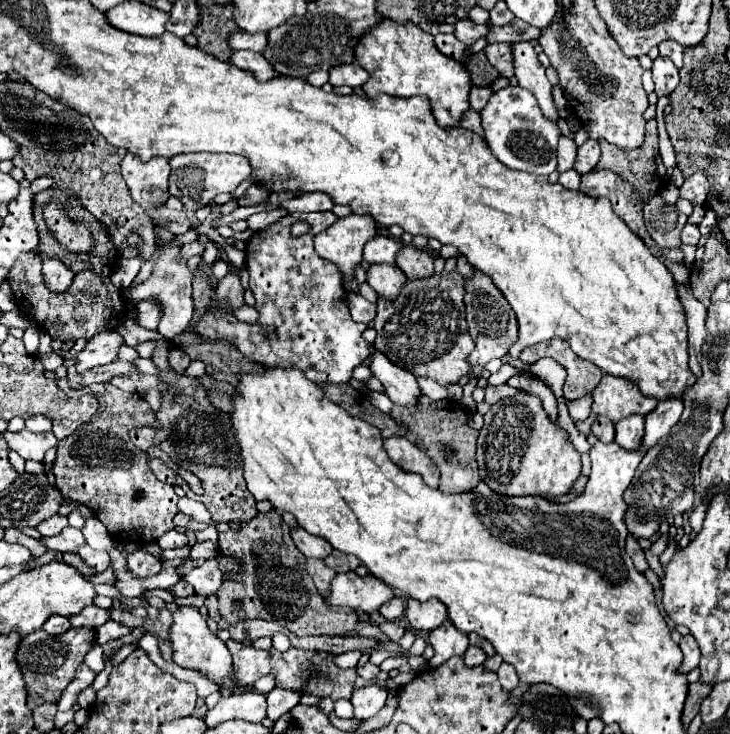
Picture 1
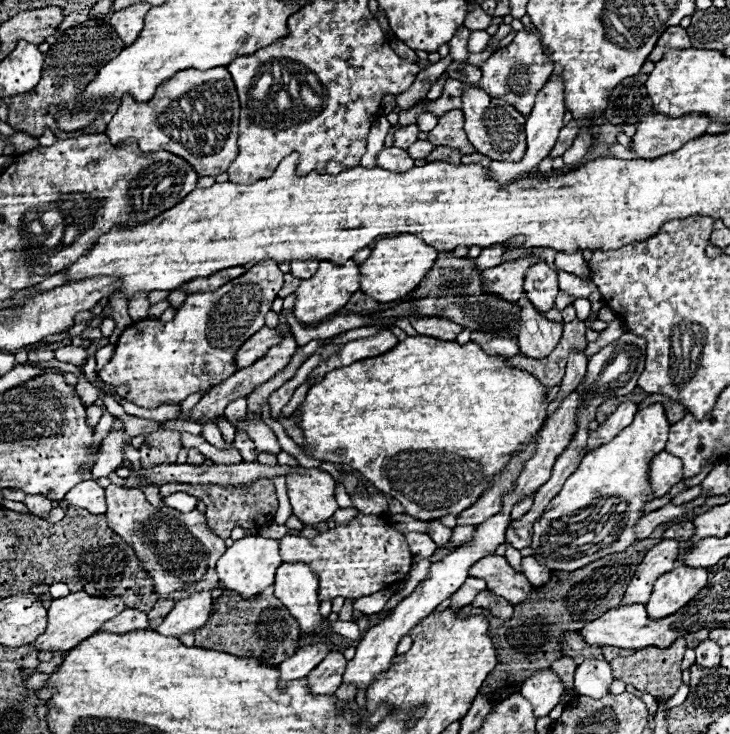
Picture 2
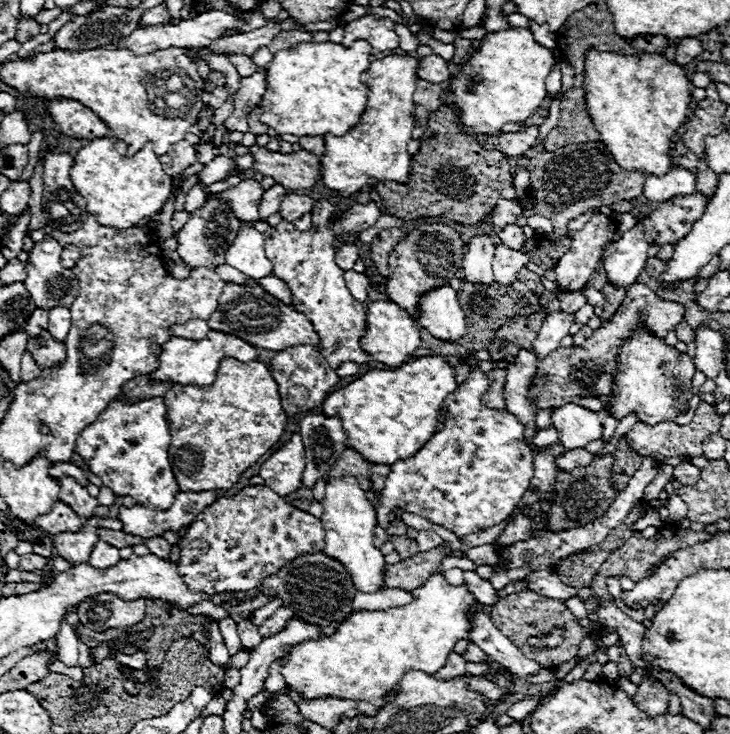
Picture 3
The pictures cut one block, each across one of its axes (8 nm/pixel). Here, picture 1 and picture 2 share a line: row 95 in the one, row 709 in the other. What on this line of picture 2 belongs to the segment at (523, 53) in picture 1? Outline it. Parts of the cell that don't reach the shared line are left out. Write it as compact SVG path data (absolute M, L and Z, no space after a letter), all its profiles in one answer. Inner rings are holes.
M536 670L530 678L522 682L520 694L532 704L534 716L544 718L550 710L560 702L560 696L566 688L562 686L560 678L550 670Z

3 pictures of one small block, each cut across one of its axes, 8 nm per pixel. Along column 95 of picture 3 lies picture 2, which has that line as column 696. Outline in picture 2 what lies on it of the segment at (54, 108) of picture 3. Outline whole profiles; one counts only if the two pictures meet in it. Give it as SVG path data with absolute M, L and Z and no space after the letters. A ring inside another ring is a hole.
M662 114L646 116L632 136L632 150L640 158L664 156L706 134L710 122L712 120L704 114L686 114L682 118L668 118Z

